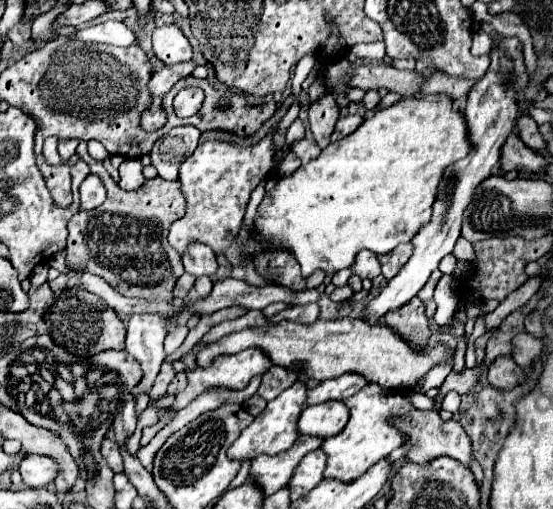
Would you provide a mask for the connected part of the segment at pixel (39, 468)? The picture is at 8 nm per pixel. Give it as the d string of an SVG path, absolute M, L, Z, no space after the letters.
M32 455L20 463L18 471L20 471L26 487L38 489L38 487L46 487L50 481L54 481L54 477L58 473L58 463L50 457Z

